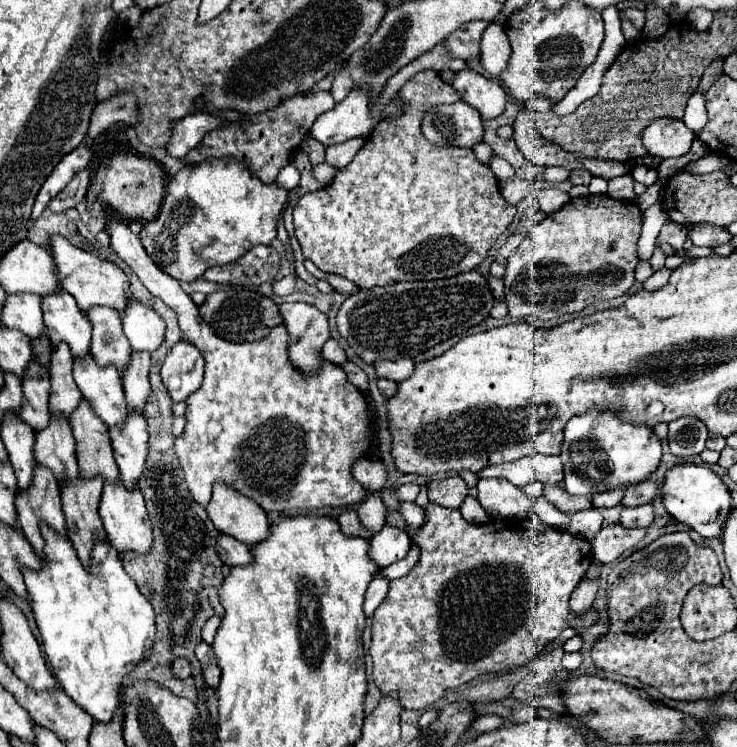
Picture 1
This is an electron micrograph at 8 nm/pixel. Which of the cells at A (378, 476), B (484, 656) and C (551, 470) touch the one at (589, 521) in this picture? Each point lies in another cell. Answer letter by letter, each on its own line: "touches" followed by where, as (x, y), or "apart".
A: apart
B: touches (573, 535)
C: apart

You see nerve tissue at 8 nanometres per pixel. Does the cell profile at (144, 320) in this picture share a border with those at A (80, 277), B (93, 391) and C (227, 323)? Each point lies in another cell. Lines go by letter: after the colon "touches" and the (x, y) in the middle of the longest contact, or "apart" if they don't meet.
A: touches (127, 305)
B: apart
C: apart

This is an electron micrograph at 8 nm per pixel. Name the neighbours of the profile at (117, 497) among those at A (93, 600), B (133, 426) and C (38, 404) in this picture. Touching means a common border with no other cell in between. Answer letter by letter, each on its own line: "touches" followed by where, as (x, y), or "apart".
A: touches (113, 548)
B: touches (127, 489)
C: apart

